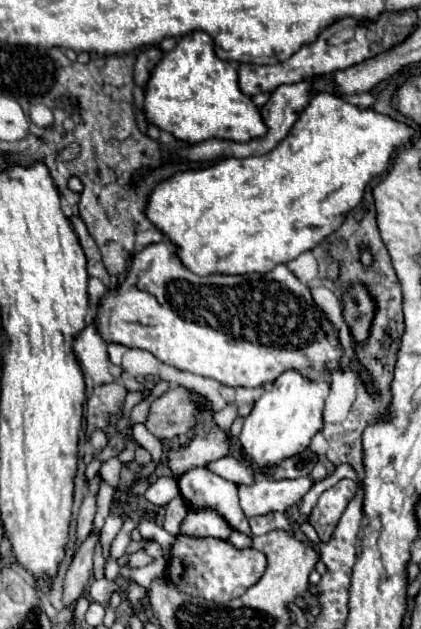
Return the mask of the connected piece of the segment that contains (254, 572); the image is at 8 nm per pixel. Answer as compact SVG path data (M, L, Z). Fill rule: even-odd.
M180 533L170 549L170 561L166 565L164 575L170 577L168 581L176 589L180 589L180 593L224 603L240 597L246 589L250 589L256 581L260 581L266 565L268 561L264 553L260 553L254 547L238 549L228 541L220 541L214 537L188 537ZM176 571L180 573L176 575Z

